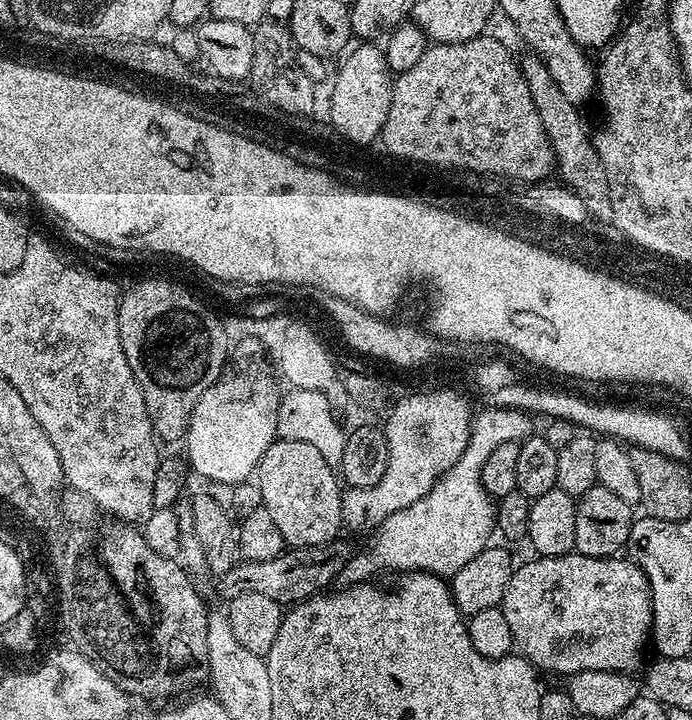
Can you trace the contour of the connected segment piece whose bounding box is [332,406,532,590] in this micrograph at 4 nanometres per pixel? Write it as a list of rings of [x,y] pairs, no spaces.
[[[484,406],[472,418],[472,433],[468,436],[466,450],[446,474],[428,493],[410,506],[390,514],[380,527],[371,533],[370,541],[356,555],[349,555],[343,569],[333,581],[335,589],[351,588],[367,583],[376,568],[397,568],[397,573],[433,572],[435,576],[451,578],[474,554],[489,547],[488,540],[496,528],[496,504],[482,486],[482,466],[486,458],[502,442],[510,442],[529,435],[532,416],[517,408]]]

